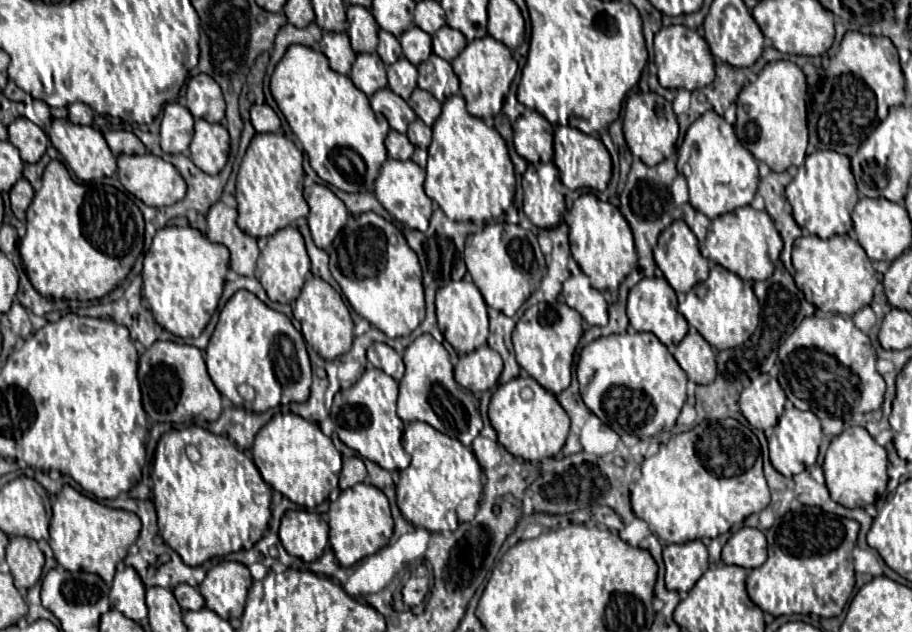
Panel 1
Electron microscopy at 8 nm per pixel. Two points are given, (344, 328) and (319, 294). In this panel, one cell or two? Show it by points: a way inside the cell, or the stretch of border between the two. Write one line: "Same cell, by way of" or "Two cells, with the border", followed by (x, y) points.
Same cell, by way of (322, 316)

